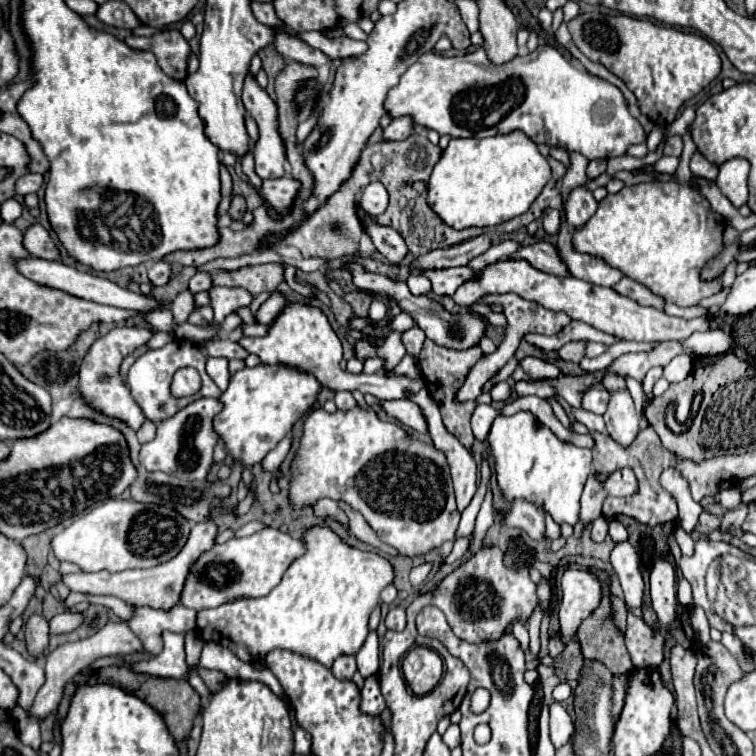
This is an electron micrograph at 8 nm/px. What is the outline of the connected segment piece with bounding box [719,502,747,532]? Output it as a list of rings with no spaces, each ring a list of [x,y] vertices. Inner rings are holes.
[[[745,502],[739,504],[737,508],[725,512],[719,530],[721,530],[721,532],[727,532],[729,528],[741,528],[741,524],[743,524],[743,520],[745,520],[745,514],[747,514],[747,504],[745,504]]]

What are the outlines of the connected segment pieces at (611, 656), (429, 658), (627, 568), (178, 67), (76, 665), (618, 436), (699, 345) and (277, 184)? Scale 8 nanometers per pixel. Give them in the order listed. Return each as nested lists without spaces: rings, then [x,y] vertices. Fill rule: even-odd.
[[[603,596],[599,608],[581,622],[579,630],[575,632],[575,640],[581,644],[583,656],[603,662],[611,672],[633,672],[623,636],[613,626],[609,596]]]
[[[425,646],[411,648],[403,660],[403,676],[417,696],[431,692],[443,676],[441,656]]]
[[[621,542],[611,552],[611,564],[621,580],[625,602],[629,608],[641,608],[643,604],[643,578],[639,572],[639,558],[629,542]]]
[[[179,30],[159,32],[153,36],[129,36],[125,42],[135,50],[153,52],[161,70],[167,76],[171,76],[175,80],[185,80],[191,48]]]
[[[107,622],[103,626],[103,630],[99,628],[93,636],[85,638],[85,640],[77,640],[77,642],[67,642],[67,644],[61,644],[57,646],[47,658],[45,658],[45,674],[47,674],[47,680],[43,684],[43,688],[37,692],[37,698],[35,702],[31,704],[31,708],[27,710],[27,714],[31,718],[37,718],[39,722],[45,720],[49,714],[53,714],[61,702],[61,696],[63,696],[63,688],[67,682],[71,682],[79,672],[83,672],[89,664],[93,664],[97,658],[103,658],[103,656],[129,656],[133,654],[133,650],[143,650],[139,638],[131,632],[129,624],[127,622]]]
[[[627,388],[611,392],[609,408],[603,418],[607,424],[609,436],[621,446],[629,446],[639,434],[639,418],[637,418],[633,398]]]
[[[709,330],[709,332],[695,332],[691,338],[683,342],[685,346],[693,348],[699,356],[717,356],[731,348],[733,336],[725,330]]]
[[[281,176],[275,180],[263,180],[259,196],[267,200],[275,210],[287,212],[289,206],[293,204],[293,198],[299,190],[299,182],[293,180],[291,176]]]

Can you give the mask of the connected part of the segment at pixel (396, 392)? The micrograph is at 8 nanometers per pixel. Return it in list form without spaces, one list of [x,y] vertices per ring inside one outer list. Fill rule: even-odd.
[[[289,304],[271,324],[271,330],[267,336],[263,338],[249,338],[243,336],[239,340],[239,344],[251,352],[257,354],[261,358],[263,364],[285,364],[291,366],[299,372],[311,374],[317,378],[317,382],[321,384],[321,388],[327,388],[331,392],[339,392],[339,390],[359,390],[363,394],[373,394],[379,400],[399,400],[399,398],[409,398],[413,392],[419,392],[421,388],[425,388],[425,380],[419,378],[409,378],[409,376],[381,376],[381,374],[349,374],[341,368],[341,358],[343,358],[343,350],[341,350],[341,342],[337,338],[337,334],[333,332],[329,320],[325,318],[325,314],[311,306],[311,304]]]

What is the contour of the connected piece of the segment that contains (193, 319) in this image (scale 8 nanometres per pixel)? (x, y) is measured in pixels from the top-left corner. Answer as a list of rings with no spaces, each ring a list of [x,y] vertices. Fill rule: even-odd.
[[[197,306],[197,308],[193,308],[193,312],[191,312],[189,318],[187,318],[187,322],[197,324],[197,326],[205,326],[205,324],[211,322],[211,320],[213,320],[213,310],[211,310],[211,306]]]

